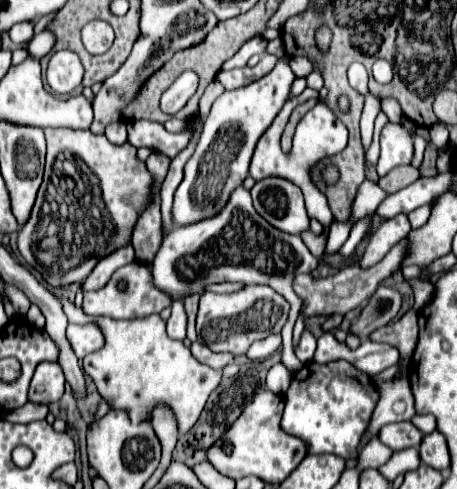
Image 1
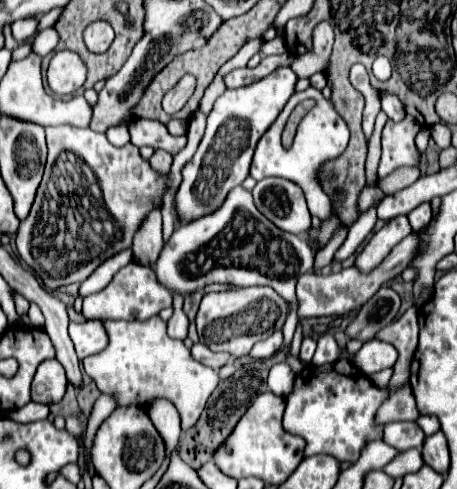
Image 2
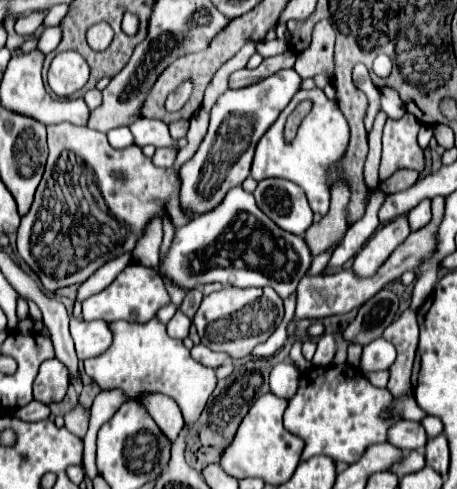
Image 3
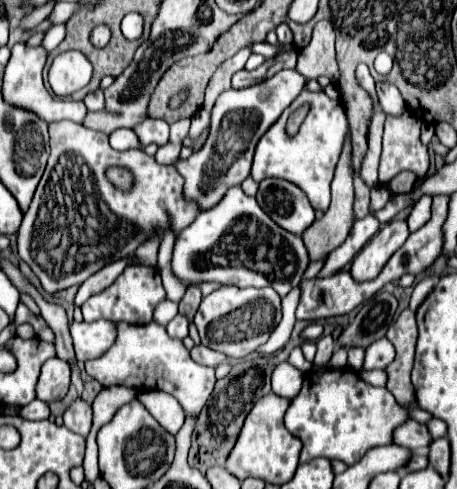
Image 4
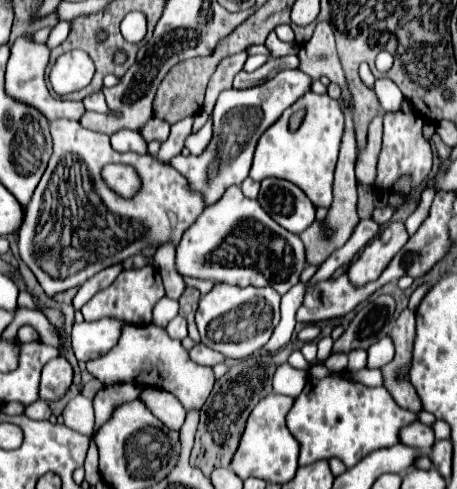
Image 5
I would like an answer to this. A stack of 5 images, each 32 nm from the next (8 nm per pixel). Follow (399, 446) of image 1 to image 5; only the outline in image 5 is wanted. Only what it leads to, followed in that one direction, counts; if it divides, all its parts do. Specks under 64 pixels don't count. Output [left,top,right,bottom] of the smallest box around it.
[400,422,436,452]

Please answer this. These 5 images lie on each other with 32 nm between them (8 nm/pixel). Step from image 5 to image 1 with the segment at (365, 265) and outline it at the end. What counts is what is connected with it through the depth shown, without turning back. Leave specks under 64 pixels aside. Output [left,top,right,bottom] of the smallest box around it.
[358,216,412,268]

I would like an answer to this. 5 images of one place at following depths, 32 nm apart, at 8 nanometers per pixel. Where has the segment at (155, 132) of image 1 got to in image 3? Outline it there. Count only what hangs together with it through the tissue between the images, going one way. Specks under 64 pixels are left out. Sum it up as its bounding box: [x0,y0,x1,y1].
[129,118,172,148]

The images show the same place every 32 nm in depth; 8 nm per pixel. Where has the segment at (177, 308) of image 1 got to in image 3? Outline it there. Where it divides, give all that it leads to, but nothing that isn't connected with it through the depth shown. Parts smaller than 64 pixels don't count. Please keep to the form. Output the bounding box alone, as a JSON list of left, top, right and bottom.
[164,278,190,340]

